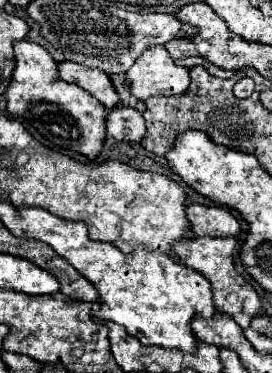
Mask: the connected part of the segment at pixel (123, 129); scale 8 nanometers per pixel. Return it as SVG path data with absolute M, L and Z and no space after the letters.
M117 106L115 110L109 110L107 114L107 134L113 136L115 140L125 140L125 142L141 142L147 134L143 116L125 106Z

